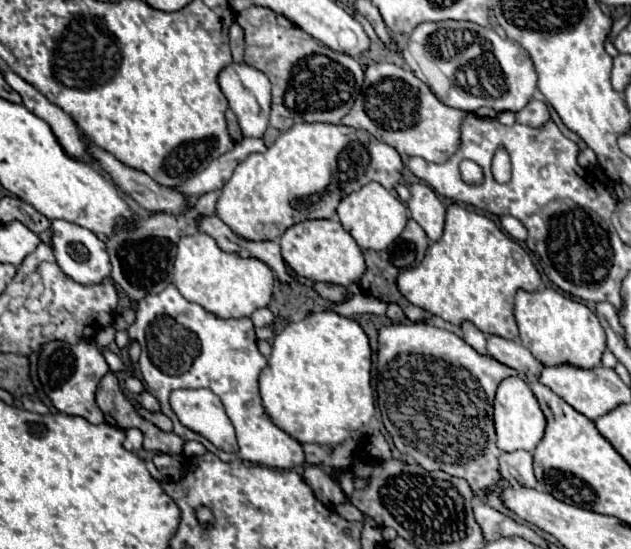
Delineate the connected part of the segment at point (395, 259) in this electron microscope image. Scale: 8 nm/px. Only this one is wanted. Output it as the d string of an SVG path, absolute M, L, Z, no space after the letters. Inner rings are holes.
M411 218L411 220L407 222L407 226L405 226L405 232L403 232L387 250L383 250L383 252L363 250L365 262L367 262L367 272L363 274L363 278L361 278L361 282L359 282L361 290L363 290L365 294L369 294L369 296L375 296L375 298L387 302L387 304L389 304L389 302L399 304L399 306L403 308L405 316L407 316L411 322L423 322L423 320L431 318L429 312L425 312L423 308L413 306L413 304L397 290L397 276L399 276L399 272L405 270L405 268L411 268L411 266L419 264L419 262L421 262L421 256L425 256L427 248L429 248L429 238L427 238L425 230Z

